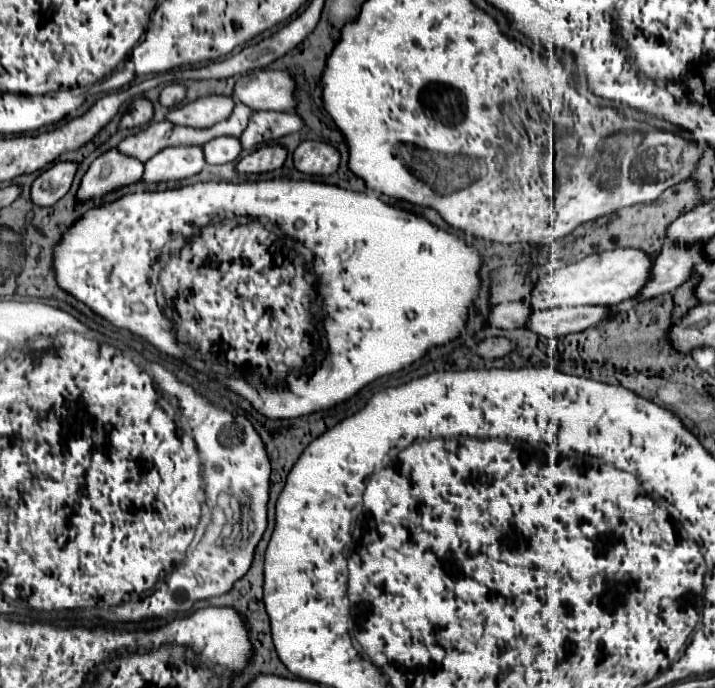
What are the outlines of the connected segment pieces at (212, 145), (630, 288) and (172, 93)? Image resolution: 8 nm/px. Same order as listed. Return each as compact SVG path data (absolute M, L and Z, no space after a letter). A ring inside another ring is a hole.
M216 137L204 145L204 157L210 165L222 165L228 161L236 161L242 153L242 145L238 137Z
M614 249L584 257L578 263L566 265L544 275L530 293L532 309L574 307L574 305L618 305L640 295L652 275L652 259L640 249Z
M172 83L166 85L160 93L160 103L166 107L176 107L186 99L186 85L184 83Z

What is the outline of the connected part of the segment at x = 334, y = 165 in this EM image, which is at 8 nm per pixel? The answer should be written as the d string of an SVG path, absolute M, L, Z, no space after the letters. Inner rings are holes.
M304 141L294 151L294 165L308 175L332 175L340 165L340 151L322 141Z

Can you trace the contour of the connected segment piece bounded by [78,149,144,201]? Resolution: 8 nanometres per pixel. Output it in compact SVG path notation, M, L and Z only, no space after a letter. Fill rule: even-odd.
M110 149L96 157L90 169L86 171L82 185L78 189L78 199L86 201L92 197L102 197L112 189L140 181L142 175L144 175L142 161L136 161L134 157L128 157L118 149Z

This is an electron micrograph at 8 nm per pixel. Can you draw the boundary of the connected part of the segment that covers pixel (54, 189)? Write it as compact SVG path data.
M58 161L52 167L48 167L34 183L32 183L32 201L36 205L50 207L58 199L62 199L76 175L78 165L74 161Z

